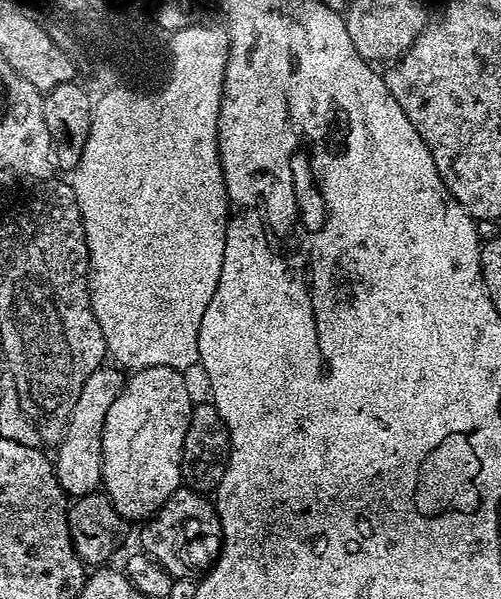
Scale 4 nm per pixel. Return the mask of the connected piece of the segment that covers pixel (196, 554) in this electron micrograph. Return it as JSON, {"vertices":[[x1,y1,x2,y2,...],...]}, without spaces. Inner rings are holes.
{"vertices":[[183,485,172,493,172,497,168,497,168,501,164,501,164,505,154,516,141,524,141,550,151,555,160,565,164,565,170,575,193,576,198,563,206,559,206,547,222,542,222,526,217,506,206,499,209,498,203,492,192,491]]}

